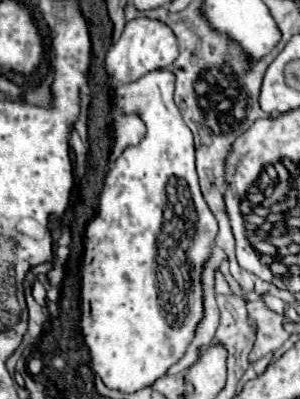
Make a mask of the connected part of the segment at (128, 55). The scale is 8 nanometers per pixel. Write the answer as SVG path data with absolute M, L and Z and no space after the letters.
M137 17L125 25L125 31L119 37L119 41L111 45L111 49L107 51L105 71L111 79L119 83L133 83L151 71L167 69L175 59L177 59L177 39L173 39L173 31L169 31L169 27L165 27L165 23L161 21Z

